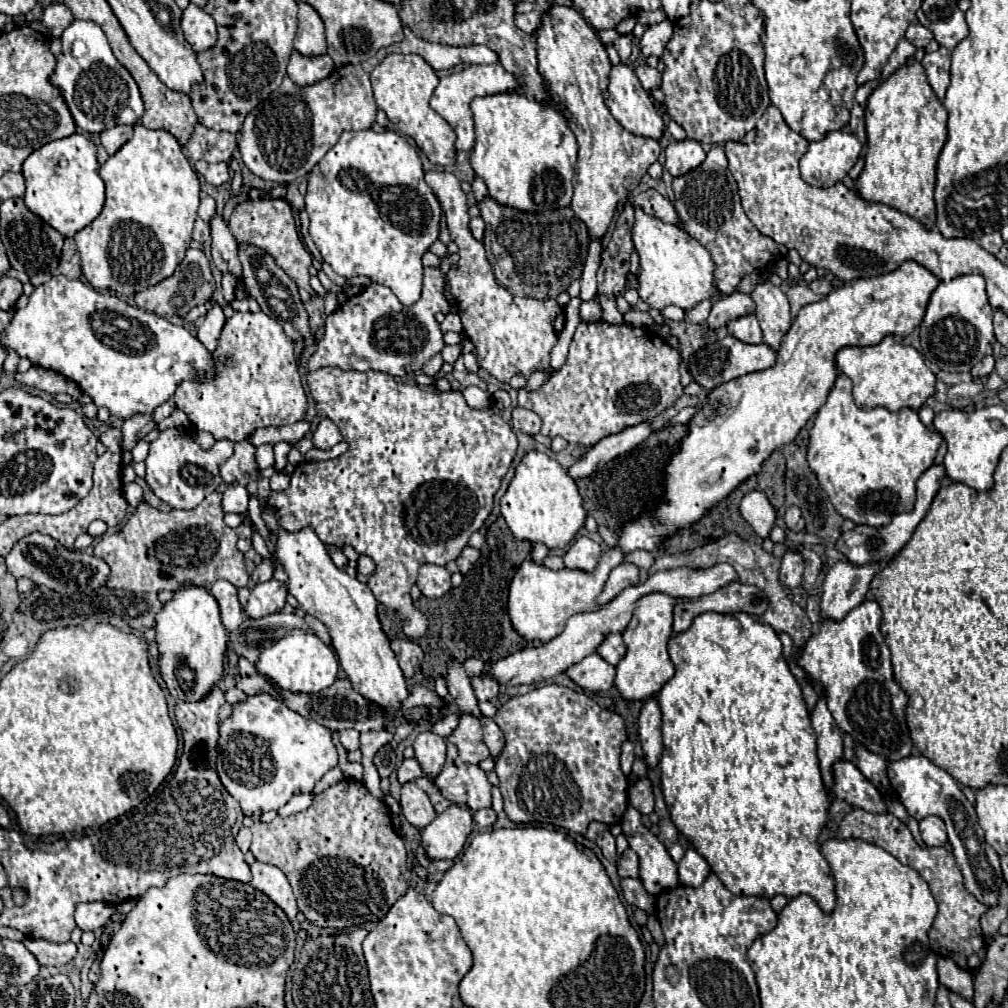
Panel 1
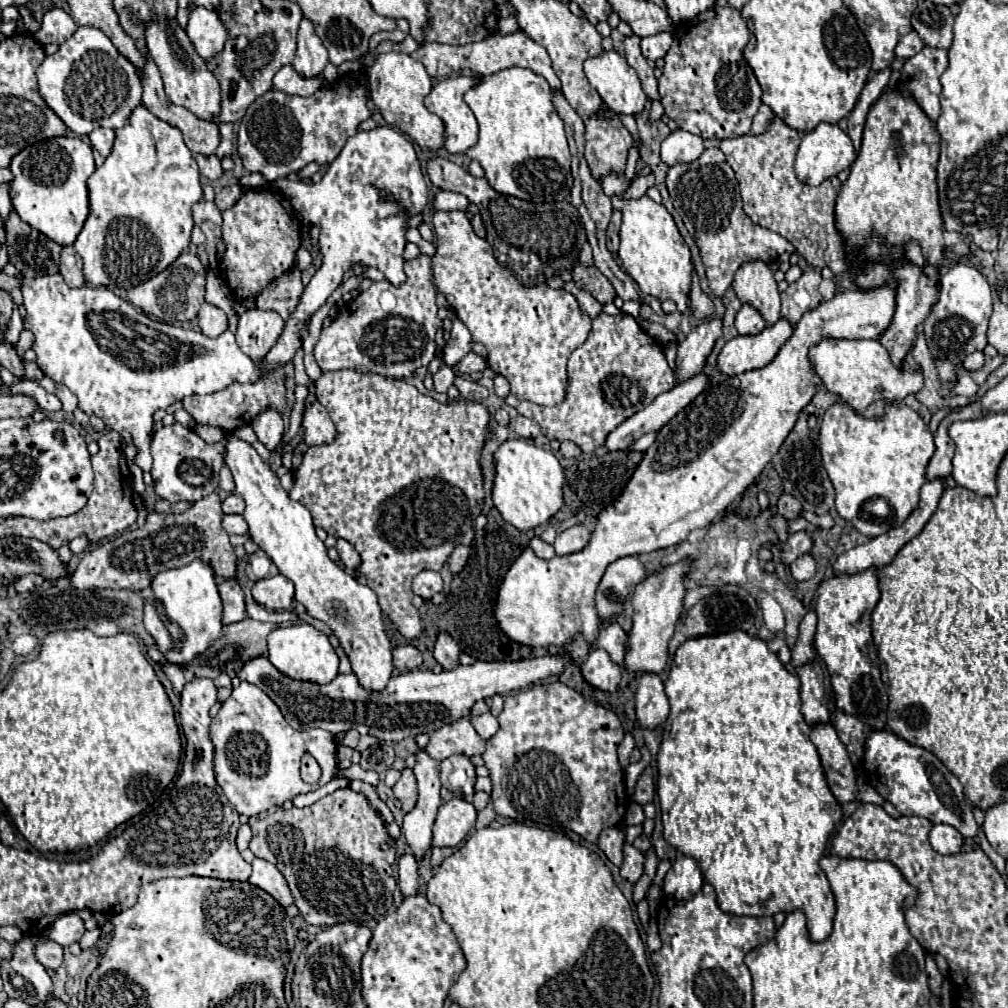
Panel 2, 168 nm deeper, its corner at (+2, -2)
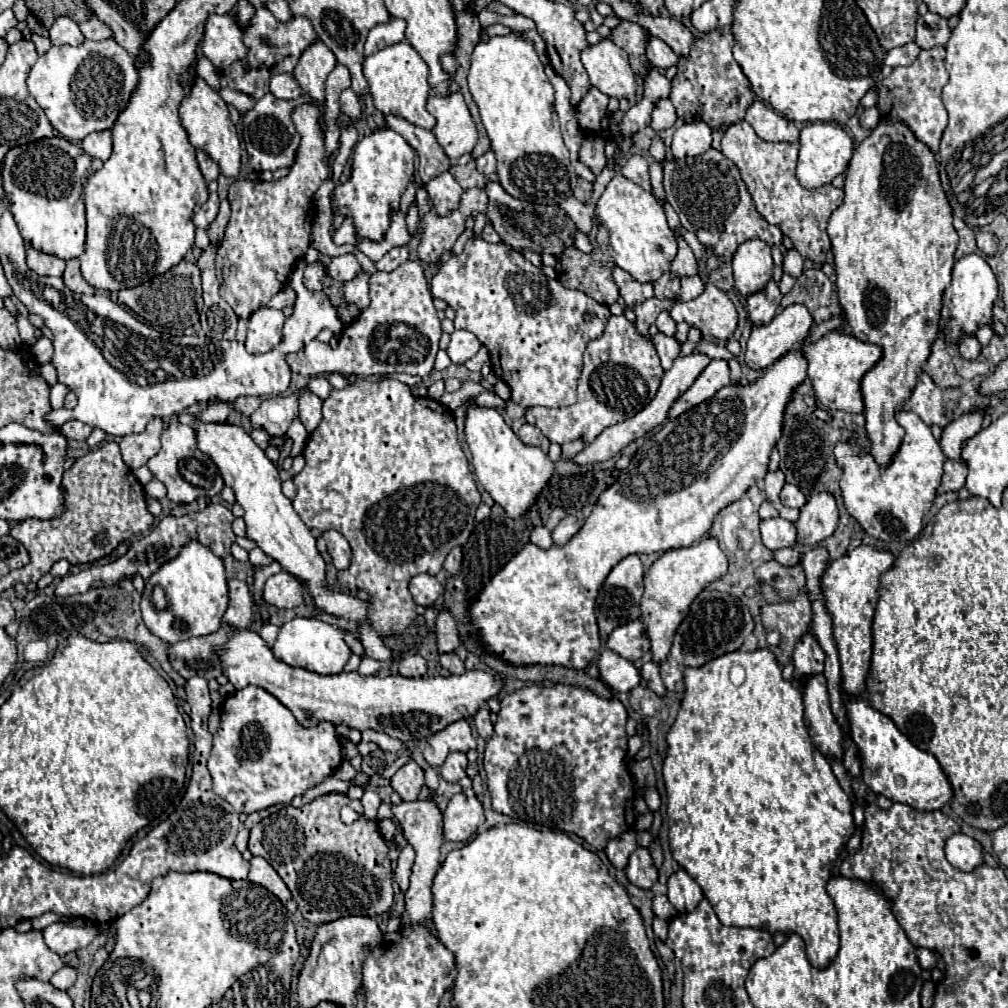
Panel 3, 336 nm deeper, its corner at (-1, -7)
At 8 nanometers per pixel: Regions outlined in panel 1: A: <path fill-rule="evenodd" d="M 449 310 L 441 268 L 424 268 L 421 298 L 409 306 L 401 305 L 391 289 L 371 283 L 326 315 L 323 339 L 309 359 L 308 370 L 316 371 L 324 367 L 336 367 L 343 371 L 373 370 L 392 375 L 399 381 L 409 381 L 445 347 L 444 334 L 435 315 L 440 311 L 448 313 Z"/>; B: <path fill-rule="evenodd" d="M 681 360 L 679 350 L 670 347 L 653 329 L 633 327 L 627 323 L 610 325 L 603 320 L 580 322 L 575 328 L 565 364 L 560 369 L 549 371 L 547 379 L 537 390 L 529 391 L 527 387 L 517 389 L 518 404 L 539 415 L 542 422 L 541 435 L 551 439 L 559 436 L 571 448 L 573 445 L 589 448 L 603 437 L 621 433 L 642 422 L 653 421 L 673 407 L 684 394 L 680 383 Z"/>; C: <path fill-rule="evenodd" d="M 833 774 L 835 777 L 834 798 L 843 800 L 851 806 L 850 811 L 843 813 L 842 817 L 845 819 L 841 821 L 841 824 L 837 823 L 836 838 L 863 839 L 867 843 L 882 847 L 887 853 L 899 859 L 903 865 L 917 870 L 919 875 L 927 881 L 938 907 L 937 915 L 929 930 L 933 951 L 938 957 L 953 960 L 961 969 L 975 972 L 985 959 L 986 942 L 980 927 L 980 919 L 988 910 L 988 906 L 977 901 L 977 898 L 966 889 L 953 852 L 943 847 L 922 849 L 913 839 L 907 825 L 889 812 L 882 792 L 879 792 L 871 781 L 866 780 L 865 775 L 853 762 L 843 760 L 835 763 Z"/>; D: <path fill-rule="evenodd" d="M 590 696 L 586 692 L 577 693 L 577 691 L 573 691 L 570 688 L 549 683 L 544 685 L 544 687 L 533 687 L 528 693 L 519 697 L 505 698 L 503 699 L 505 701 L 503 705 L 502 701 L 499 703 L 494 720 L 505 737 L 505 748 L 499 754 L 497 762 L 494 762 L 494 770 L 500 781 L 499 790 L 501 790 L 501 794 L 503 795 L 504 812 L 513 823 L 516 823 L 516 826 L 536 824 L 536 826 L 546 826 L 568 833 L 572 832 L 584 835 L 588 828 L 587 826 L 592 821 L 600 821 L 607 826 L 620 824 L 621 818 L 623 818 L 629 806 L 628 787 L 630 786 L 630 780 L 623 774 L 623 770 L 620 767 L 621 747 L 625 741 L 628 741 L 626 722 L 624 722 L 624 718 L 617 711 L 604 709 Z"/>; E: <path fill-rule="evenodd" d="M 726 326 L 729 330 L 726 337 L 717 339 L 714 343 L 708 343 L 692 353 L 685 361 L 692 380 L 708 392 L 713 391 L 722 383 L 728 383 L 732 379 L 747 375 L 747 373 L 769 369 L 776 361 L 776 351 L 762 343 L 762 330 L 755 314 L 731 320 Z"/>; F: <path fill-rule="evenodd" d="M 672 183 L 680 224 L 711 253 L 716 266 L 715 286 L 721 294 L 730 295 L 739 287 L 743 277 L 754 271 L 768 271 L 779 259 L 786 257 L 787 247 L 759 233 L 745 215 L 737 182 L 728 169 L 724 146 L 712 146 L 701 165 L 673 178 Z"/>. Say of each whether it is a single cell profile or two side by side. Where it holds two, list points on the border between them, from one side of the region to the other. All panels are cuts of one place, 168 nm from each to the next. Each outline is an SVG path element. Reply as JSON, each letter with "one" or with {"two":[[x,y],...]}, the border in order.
{"A":"one","B":"one","C":{"two":[[851,808],[858,807],[873,813],[888,812]]},"D":"one","E":{"two":[[729,334],[750,344],[759,344],[761,341]]},"F":"one"}

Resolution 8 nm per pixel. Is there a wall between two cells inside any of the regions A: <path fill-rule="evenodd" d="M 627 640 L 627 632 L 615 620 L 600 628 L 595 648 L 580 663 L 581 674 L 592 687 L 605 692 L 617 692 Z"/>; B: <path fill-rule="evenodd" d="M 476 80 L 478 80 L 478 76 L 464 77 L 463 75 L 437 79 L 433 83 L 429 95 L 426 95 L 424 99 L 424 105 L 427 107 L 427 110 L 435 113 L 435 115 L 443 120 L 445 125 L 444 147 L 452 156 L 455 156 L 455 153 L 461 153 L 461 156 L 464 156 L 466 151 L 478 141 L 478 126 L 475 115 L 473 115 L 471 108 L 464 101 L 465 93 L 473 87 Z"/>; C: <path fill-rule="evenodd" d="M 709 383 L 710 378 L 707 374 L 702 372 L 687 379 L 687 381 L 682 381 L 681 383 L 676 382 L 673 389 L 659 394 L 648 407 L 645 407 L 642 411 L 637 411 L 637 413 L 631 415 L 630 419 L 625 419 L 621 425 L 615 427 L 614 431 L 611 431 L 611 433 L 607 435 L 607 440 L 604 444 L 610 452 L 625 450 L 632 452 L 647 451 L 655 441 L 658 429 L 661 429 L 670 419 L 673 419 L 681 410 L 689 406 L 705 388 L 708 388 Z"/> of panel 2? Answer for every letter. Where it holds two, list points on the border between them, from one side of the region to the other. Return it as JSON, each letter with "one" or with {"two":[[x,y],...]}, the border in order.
{"A":{"two":[[595,647],[602,648],[614,662],[622,666]]},"B":"one","C":{"two":[[656,432],[649,431],[642,434],[628,449]]}}

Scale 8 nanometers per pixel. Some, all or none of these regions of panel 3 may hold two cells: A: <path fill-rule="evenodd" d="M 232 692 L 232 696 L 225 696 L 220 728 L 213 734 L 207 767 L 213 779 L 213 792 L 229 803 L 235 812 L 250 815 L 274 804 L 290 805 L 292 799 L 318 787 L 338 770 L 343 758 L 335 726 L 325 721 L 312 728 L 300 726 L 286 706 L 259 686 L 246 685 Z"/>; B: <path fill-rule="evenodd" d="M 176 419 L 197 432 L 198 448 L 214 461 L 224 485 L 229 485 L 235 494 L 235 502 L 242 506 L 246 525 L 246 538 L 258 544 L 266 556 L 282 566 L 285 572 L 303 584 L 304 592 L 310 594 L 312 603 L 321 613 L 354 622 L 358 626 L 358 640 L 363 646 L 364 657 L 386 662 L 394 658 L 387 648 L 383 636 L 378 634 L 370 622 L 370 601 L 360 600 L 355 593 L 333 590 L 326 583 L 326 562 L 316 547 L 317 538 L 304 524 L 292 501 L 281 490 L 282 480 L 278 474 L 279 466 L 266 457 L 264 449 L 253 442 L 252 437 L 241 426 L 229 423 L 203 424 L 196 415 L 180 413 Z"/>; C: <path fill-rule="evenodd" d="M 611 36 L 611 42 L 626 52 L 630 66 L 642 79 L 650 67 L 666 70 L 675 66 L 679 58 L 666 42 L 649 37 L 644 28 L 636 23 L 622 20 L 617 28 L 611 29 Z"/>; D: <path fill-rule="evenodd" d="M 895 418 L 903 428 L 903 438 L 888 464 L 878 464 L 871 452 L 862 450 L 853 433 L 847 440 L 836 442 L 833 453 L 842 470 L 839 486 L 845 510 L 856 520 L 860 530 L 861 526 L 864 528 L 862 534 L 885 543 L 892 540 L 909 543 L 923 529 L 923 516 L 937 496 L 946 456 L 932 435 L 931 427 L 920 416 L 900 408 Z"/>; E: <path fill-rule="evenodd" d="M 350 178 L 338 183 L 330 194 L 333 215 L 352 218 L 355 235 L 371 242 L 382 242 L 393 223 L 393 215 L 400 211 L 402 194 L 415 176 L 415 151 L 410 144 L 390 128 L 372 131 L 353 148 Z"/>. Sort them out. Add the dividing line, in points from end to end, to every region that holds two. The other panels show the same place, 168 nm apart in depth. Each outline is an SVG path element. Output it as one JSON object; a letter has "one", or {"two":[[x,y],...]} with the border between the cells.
{"A":"one","B":"one","C":{"two":[[649,37],[645,48],[645,55],[651,66]]},"D":"one","E":"one"}

